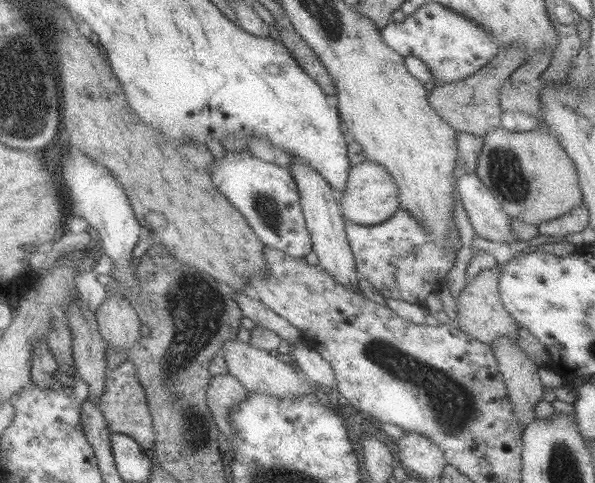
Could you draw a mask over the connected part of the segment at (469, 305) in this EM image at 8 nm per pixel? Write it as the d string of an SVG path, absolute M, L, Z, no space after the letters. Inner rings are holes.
M496 264L491 269L480 271L474 280L467 282L461 291L460 299L456 302L458 328L493 347L493 343L502 336L511 337L518 341L519 325L517 321L505 310L500 299L499 275L501 264Z

